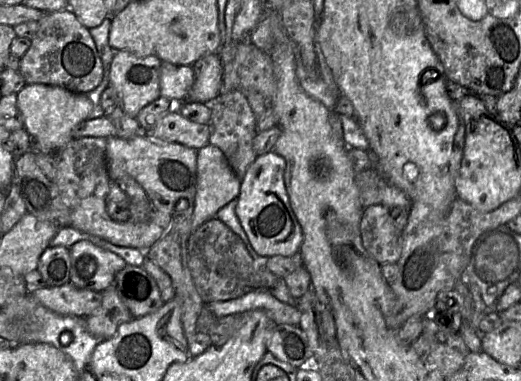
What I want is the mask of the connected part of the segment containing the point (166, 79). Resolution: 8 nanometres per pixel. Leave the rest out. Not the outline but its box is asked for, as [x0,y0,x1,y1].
[160,61,194,103]

